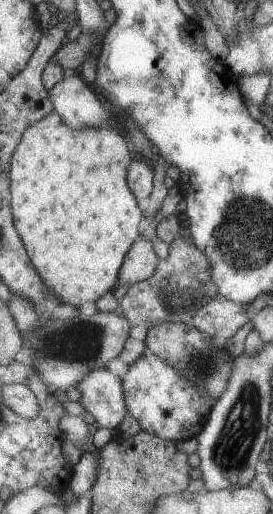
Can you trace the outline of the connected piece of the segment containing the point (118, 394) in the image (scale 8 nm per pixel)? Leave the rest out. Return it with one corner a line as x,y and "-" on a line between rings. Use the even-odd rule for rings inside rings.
111,369
95,371
77,389
83,393
81,401
97,419
99,429
111,428
117,431
127,419
130,408
124,379

